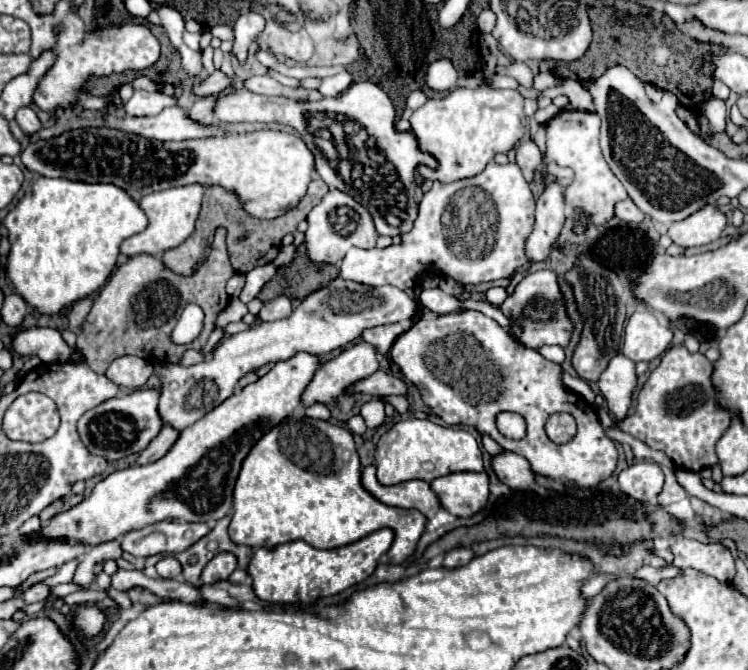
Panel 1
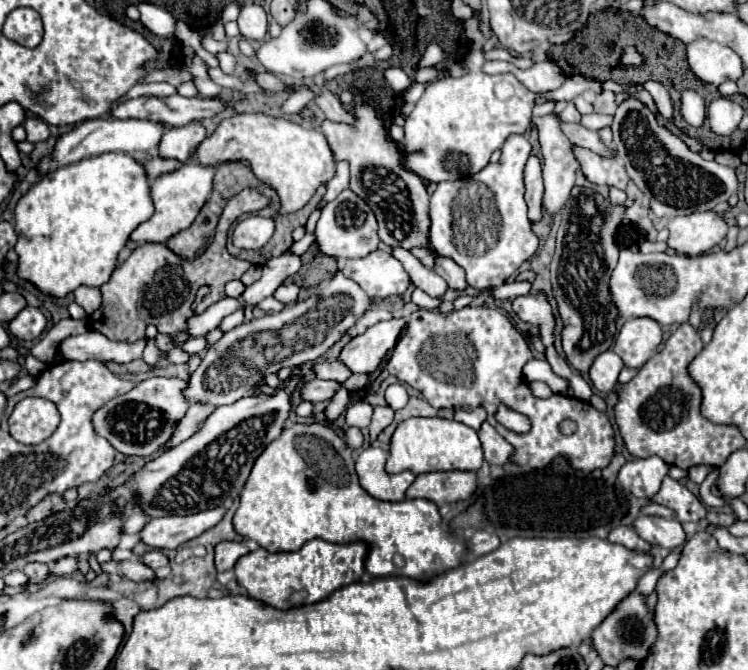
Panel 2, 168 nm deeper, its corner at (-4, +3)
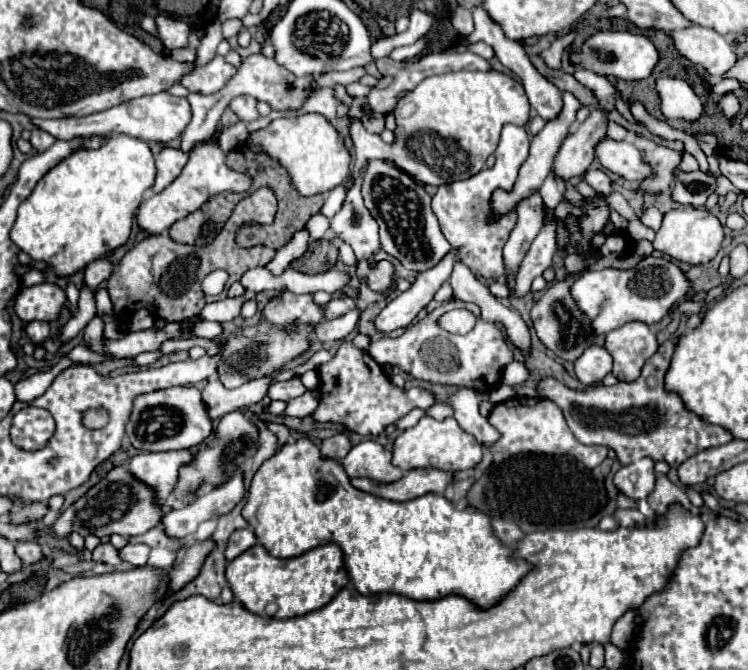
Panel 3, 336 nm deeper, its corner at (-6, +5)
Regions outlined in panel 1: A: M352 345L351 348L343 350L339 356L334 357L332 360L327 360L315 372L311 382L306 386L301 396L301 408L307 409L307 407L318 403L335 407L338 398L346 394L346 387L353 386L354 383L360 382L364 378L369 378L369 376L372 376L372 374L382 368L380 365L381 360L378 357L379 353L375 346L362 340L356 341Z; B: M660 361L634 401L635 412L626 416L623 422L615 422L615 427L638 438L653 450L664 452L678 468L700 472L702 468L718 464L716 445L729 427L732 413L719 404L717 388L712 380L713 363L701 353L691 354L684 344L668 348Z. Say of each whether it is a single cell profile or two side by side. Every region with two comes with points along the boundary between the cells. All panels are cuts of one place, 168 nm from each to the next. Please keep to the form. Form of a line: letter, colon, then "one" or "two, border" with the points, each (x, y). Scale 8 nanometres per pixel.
A: one
B: one

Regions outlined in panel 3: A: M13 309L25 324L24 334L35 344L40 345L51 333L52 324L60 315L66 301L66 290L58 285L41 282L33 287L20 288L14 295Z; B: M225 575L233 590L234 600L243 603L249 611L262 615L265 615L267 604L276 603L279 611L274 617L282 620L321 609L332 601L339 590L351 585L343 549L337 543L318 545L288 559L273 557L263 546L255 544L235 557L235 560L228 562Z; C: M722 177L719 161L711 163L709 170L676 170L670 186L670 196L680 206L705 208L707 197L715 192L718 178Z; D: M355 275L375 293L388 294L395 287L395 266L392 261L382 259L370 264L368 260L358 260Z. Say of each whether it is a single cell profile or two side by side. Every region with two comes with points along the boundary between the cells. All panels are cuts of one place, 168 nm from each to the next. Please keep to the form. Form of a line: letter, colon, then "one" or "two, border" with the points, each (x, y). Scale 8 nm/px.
A: two, border (51, 324), (47, 320), (36, 319), (30, 320), (25, 325)
B: one
C: one
D: one

